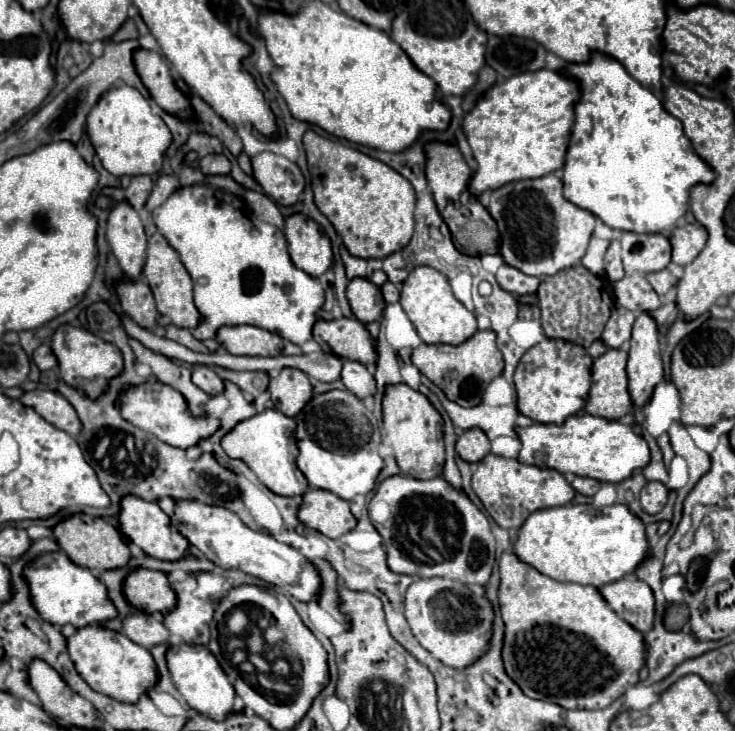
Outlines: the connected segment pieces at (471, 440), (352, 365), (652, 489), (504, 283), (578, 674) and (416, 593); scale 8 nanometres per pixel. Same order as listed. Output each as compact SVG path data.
M480 428L466 430L456 442L456 452L466 462L480 462L490 452L490 440Z
M344 360L342 382L358 398L366 398L366 396L372 396L376 392L376 380L374 380L374 376L360 362Z
M648 482L640 494L640 502L648 514L660 512L668 502L668 488L662 482Z
M502 266L496 272L496 280L506 292L512 292L512 294L534 294L540 284L540 278L528 276L512 266Z
M512 550L500 556L500 612L506 624L502 658L508 676L524 690L526 696L546 700L572 710L606 708L630 686L638 684L638 674L648 658L648 644L644 634L618 618L596 586L582 586L572 582L558 582L540 574L530 564L522 562Z
M450 578L414 582L406 594L406 620L418 642L452 668L466 668L480 660L492 640L494 608L486 596L476 596L466 584Z

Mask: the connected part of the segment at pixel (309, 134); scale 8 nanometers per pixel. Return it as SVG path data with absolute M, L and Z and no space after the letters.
M306 130L304 134L304 150L312 176L314 202L320 212L332 220L352 256L366 260L386 258L410 242L416 198L412 184L402 174L360 150L342 146L340 142L328 140L312 130Z

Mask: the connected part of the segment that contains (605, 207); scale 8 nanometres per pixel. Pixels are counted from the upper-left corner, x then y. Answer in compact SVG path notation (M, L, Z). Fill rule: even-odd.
M594 52L590 62L570 64L566 72L580 82L582 90L564 164L562 182L566 200L578 208L590 210L604 224L616 230L652 234L670 232L688 210L692 186L712 184L716 180L716 172L692 150L680 120L666 112L654 92L632 80L620 62Z

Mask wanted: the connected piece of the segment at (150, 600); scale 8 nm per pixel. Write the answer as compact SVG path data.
M132 572L124 582L128 602L146 614L168 614L176 606L176 594L164 572Z

